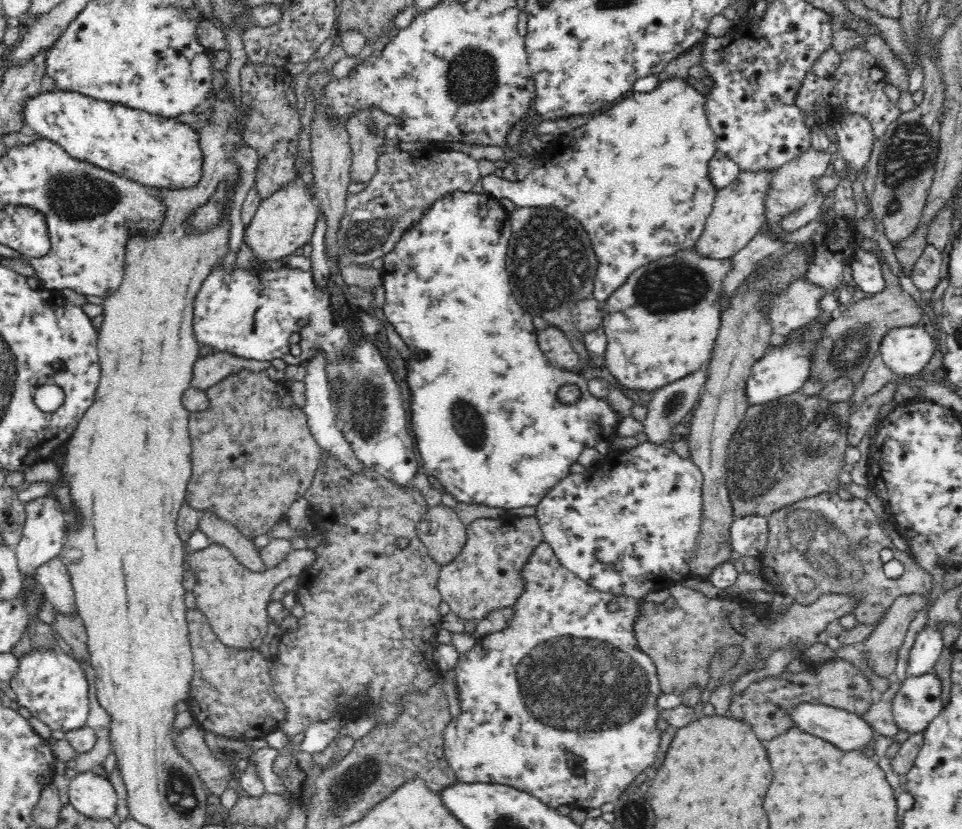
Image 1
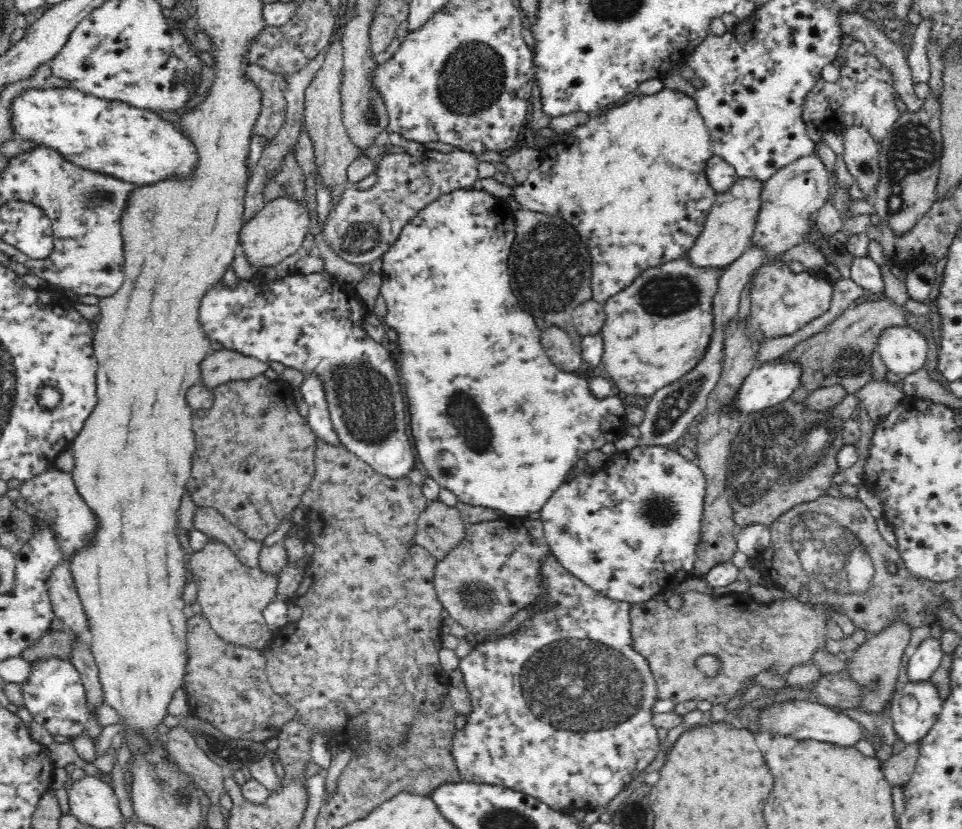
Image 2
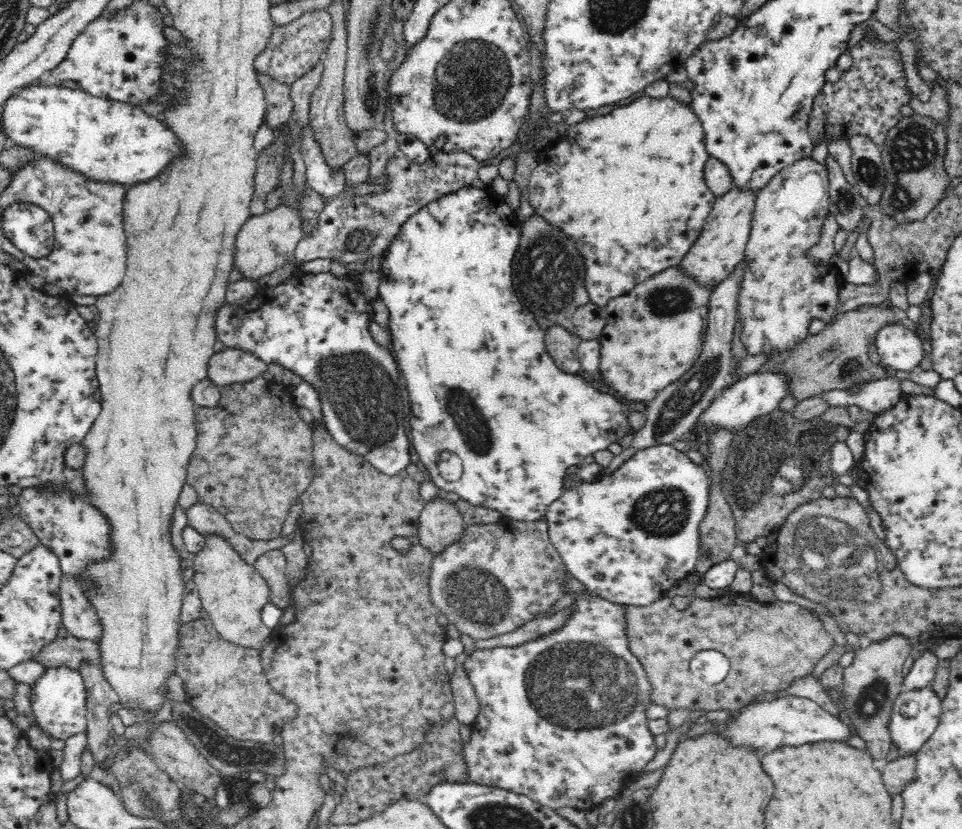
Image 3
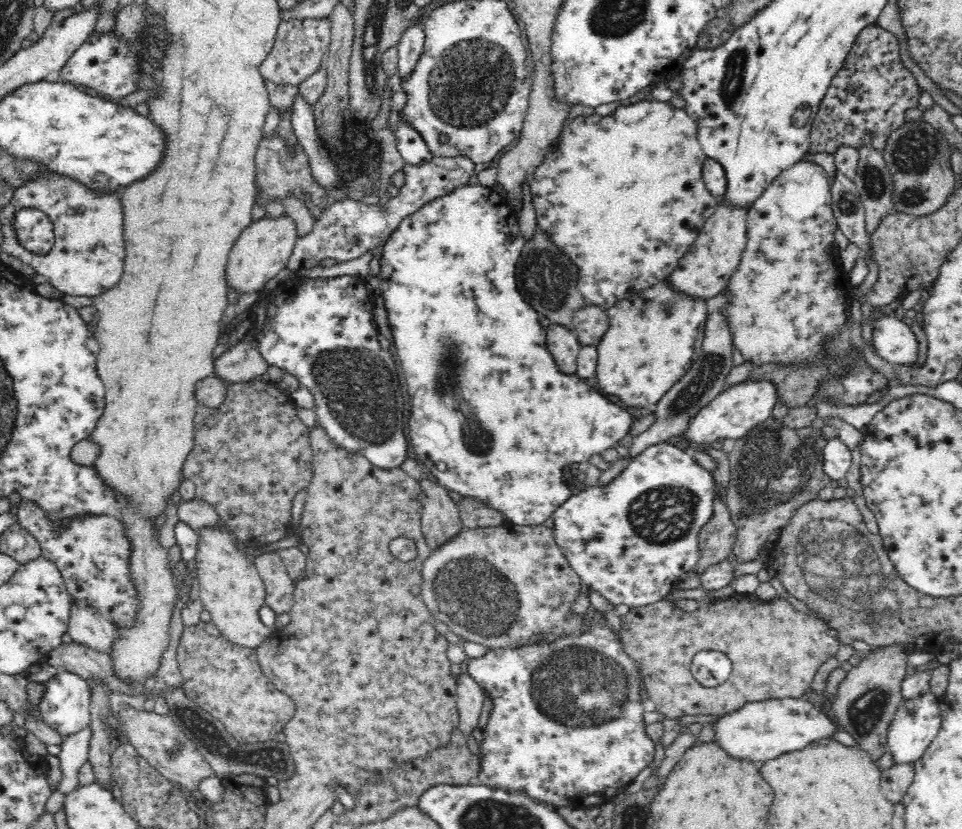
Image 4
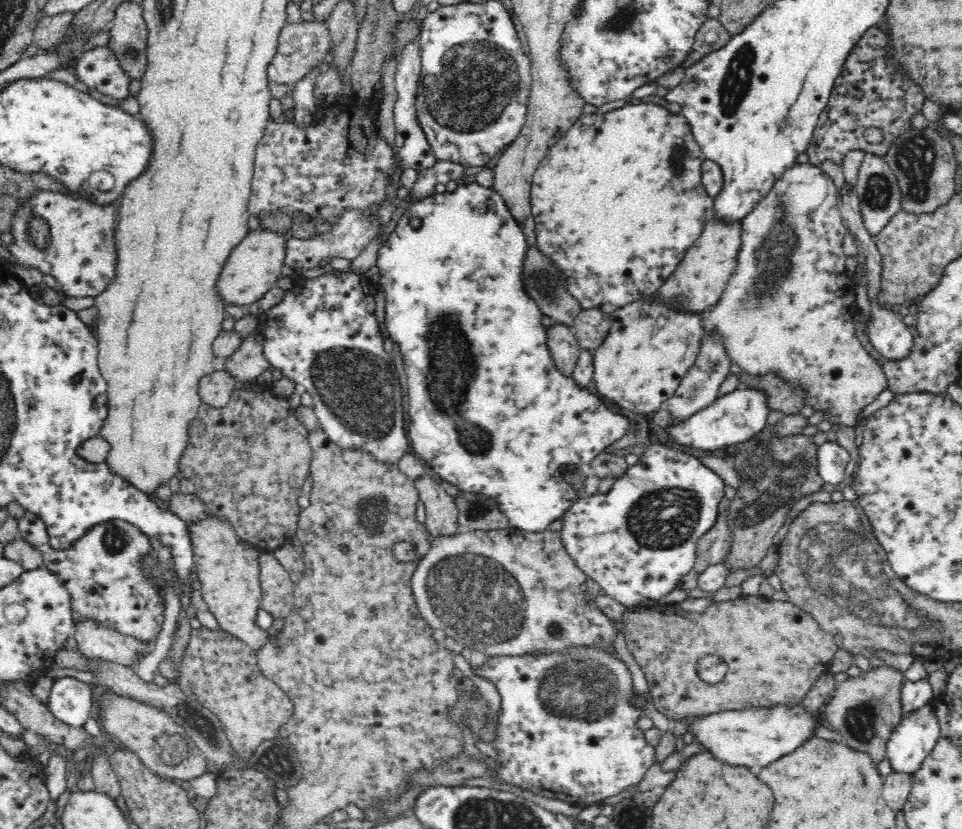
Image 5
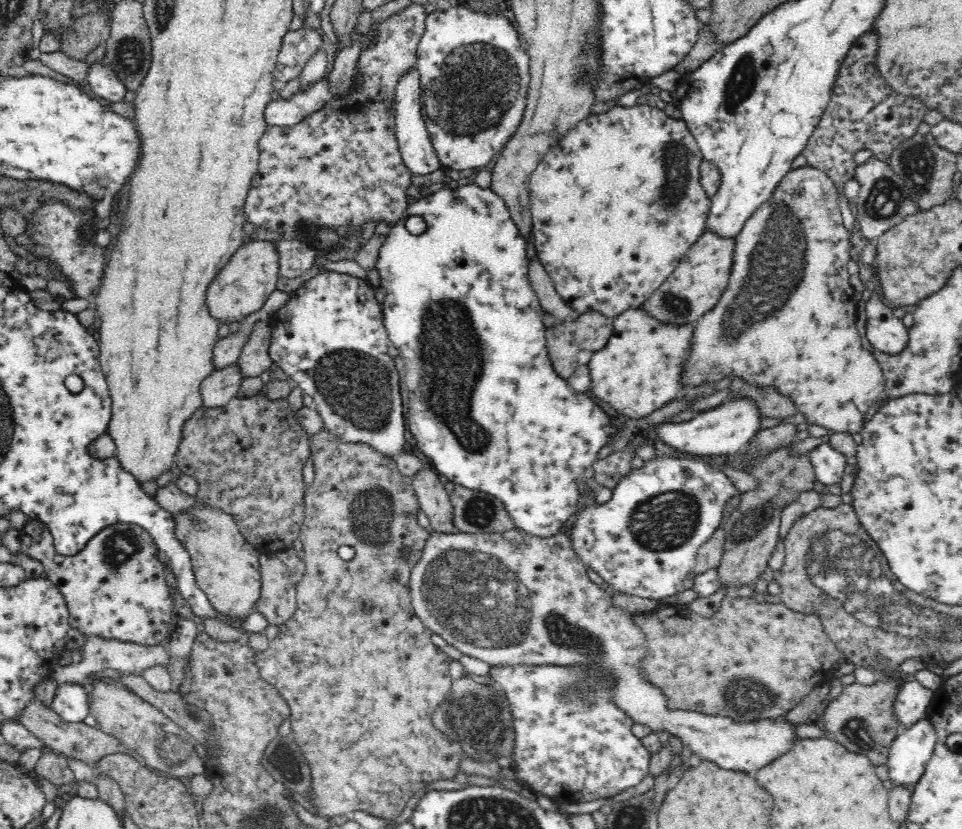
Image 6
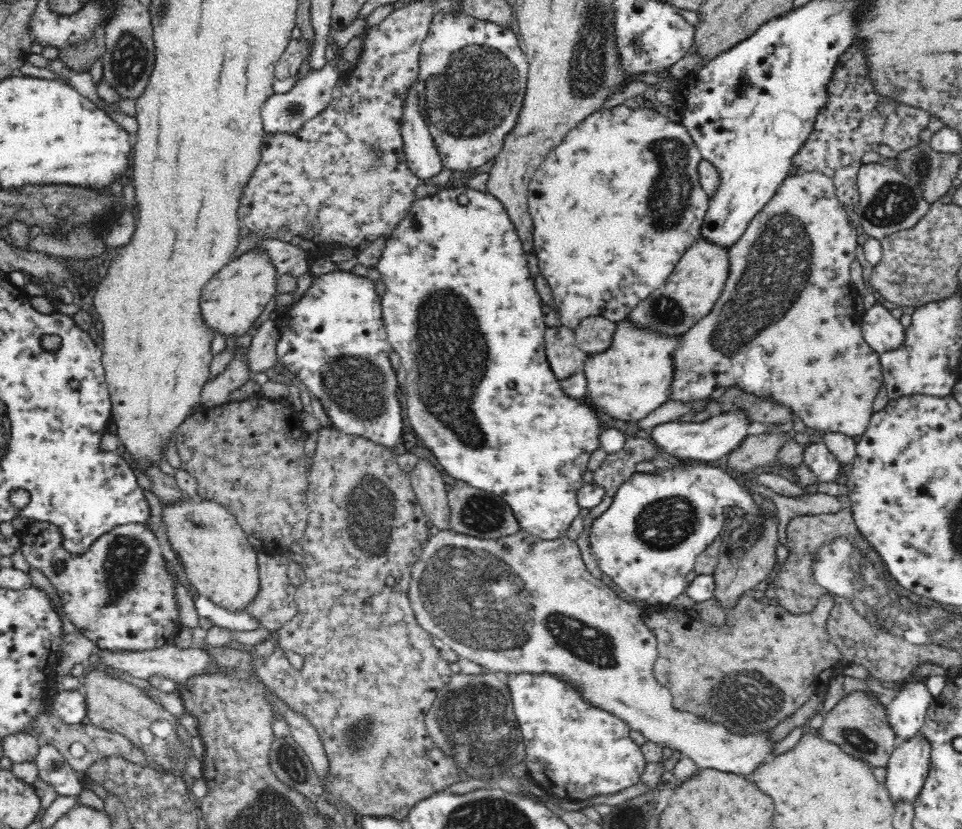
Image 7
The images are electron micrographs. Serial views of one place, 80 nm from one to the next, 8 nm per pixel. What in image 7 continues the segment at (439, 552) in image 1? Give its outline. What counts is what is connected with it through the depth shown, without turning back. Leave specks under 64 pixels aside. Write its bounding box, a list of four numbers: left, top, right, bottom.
[408,458,450,531]

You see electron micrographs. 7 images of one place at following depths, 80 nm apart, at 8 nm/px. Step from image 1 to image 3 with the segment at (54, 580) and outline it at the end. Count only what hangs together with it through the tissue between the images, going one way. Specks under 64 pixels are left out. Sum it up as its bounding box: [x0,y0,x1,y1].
[56,572,100,642]

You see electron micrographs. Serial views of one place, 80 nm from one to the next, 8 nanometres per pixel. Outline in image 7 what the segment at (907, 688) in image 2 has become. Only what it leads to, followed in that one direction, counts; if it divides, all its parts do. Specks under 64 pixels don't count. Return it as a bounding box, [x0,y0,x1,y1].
[886,731,932,802]

